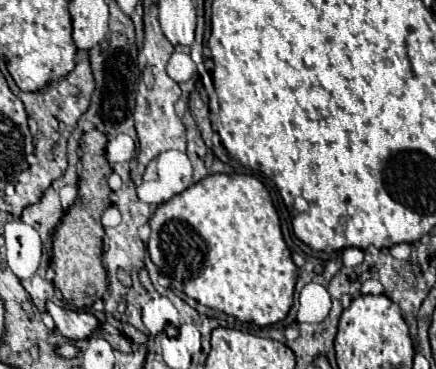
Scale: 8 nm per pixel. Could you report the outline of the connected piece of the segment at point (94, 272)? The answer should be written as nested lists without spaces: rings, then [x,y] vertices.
[[[92,130],[84,134],[82,138],[82,176],[78,182],[78,198],[76,204],[64,214],[56,238],[52,242],[52,270],[54,270],[54,288],[62,292],[62,298],[76,306],[76,308],[88,308],[96,300],[100,300],[106,290],[106,270],[102,266],[103,241],[105,234],[101,224],[103,212],[110,206],[110,188],[108,188],[108,176],[112,174],[112,168],[104,156],[106,150],[106,136],[98,130]]]

